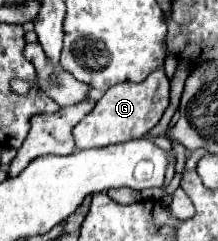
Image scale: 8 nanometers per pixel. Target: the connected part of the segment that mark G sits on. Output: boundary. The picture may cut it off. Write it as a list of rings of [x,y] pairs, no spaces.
[[[165,69],[153,71],[141,83],[119,83],[111,87],[111,91],[107,91],[97,101],[93,111],[75,125],[73,129],[75,147],[91,149],[91,147],[107,147],[107,145],[139,139],[159,123],[167,105],[169,105],[169,79]]]

